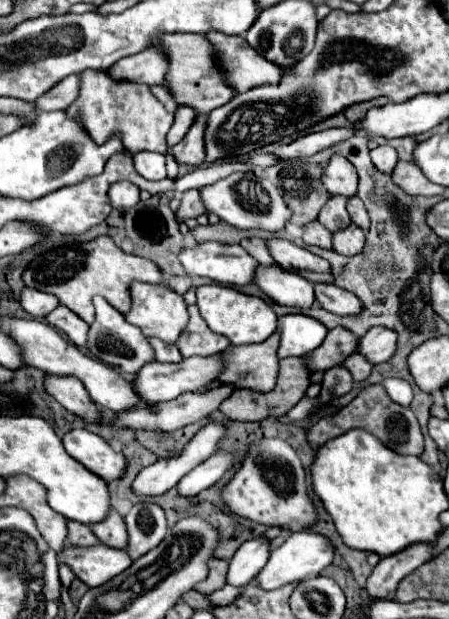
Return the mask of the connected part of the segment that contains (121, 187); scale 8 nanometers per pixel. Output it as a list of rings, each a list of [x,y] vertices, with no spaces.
[[[128,181],[114,183],[108,195],[110,195],[110,203],[114,209],[130,209],[140,201],[140,189]]]

